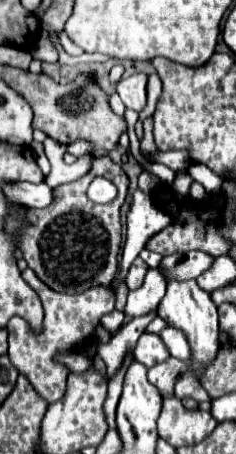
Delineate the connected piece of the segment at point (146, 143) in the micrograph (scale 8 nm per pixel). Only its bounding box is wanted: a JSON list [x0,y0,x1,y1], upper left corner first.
[140,118,156,152]

